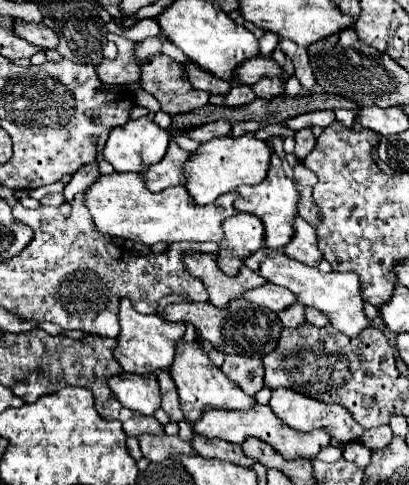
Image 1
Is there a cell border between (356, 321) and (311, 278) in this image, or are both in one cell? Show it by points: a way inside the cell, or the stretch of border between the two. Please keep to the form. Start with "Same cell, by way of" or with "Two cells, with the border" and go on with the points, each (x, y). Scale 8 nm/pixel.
Same cell, by way of (335, 300)

